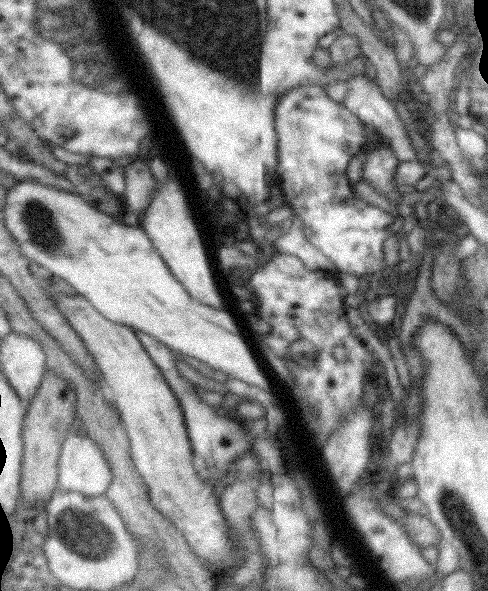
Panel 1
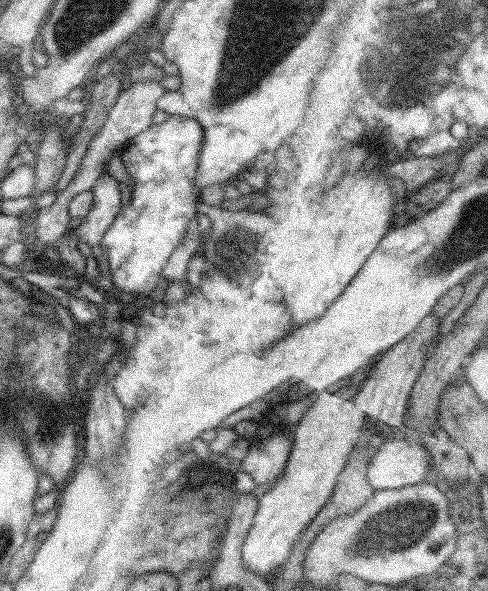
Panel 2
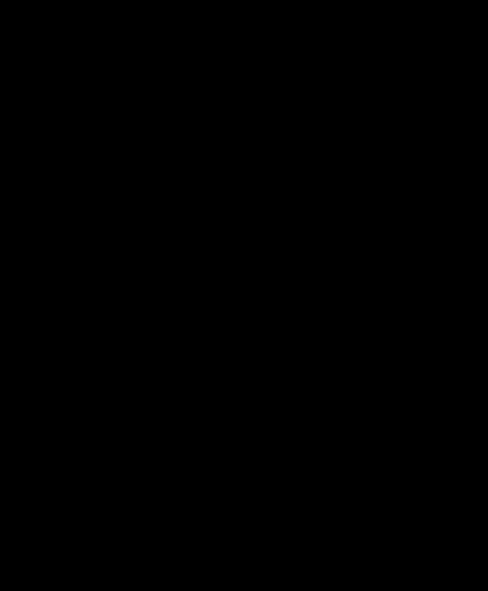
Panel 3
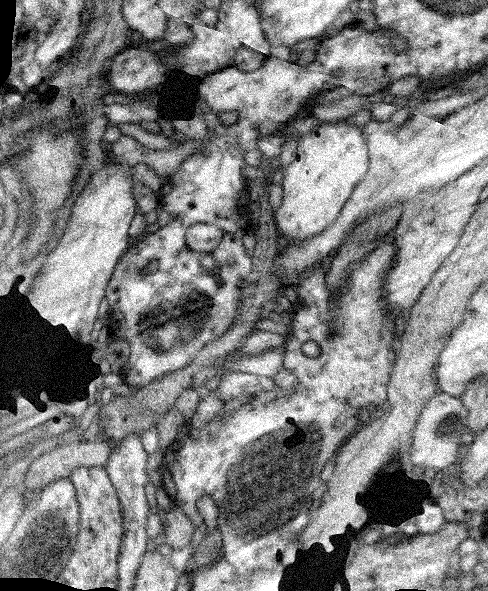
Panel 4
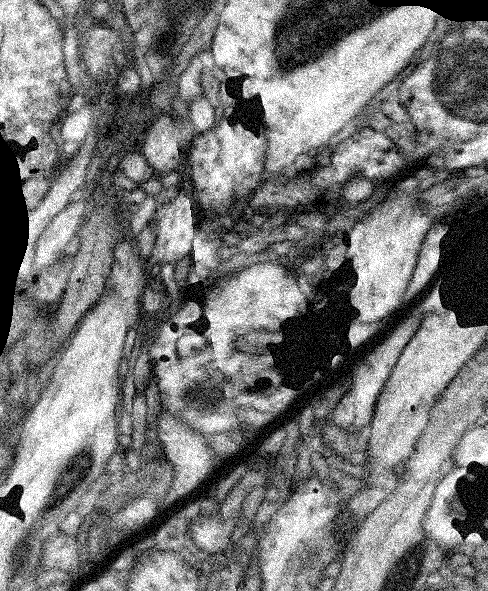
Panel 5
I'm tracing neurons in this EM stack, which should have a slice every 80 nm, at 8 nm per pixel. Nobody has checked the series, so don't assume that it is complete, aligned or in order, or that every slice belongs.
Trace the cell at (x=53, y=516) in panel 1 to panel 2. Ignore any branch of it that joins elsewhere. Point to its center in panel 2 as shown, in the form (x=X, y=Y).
(x=405, y=533)

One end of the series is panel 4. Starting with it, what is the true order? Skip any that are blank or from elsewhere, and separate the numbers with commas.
4, 5, 1, 2

